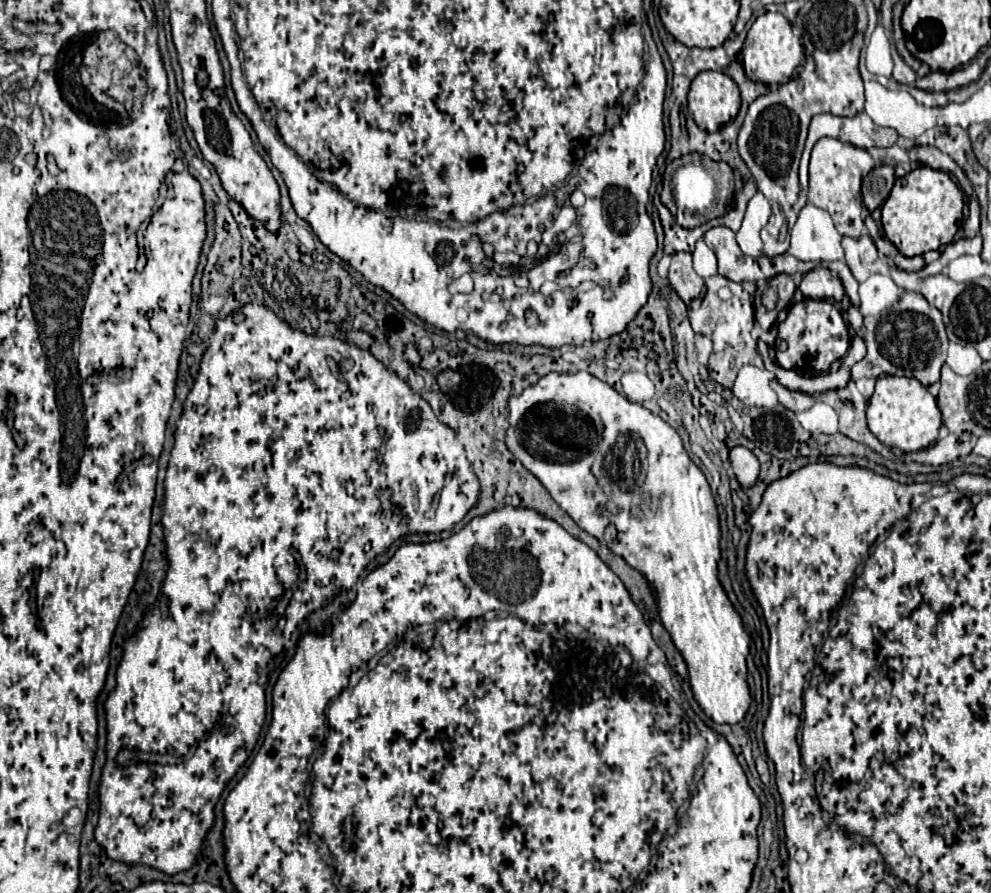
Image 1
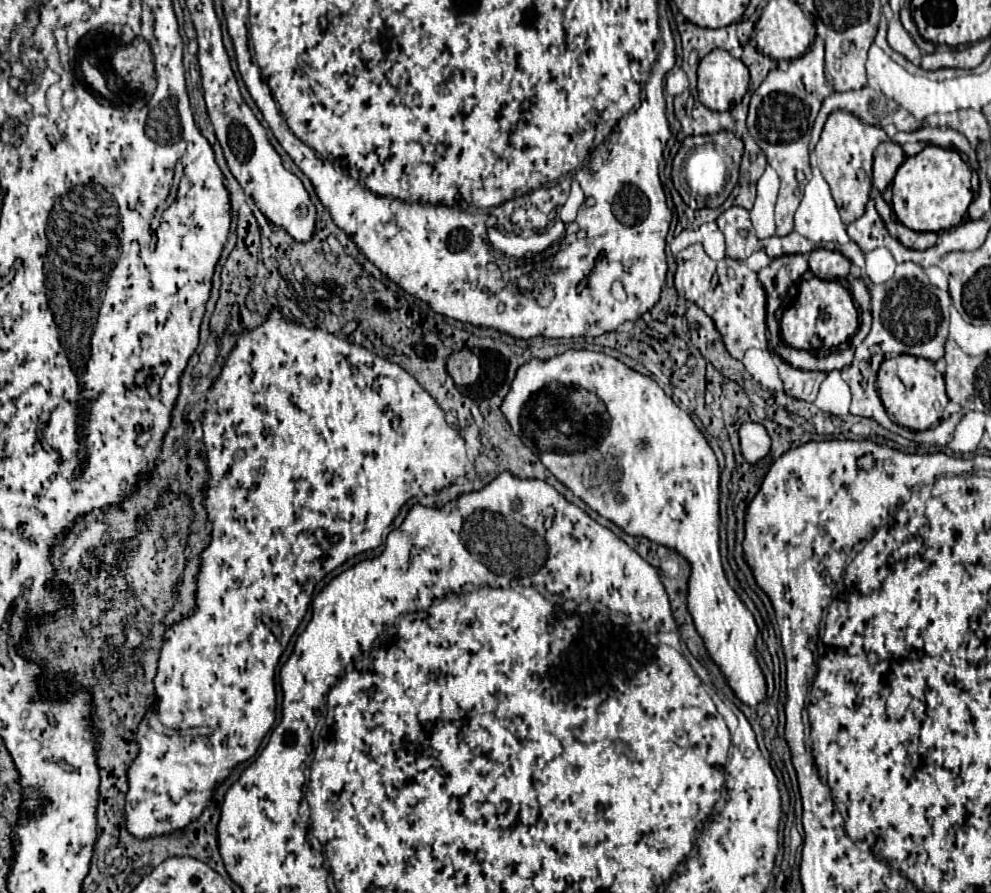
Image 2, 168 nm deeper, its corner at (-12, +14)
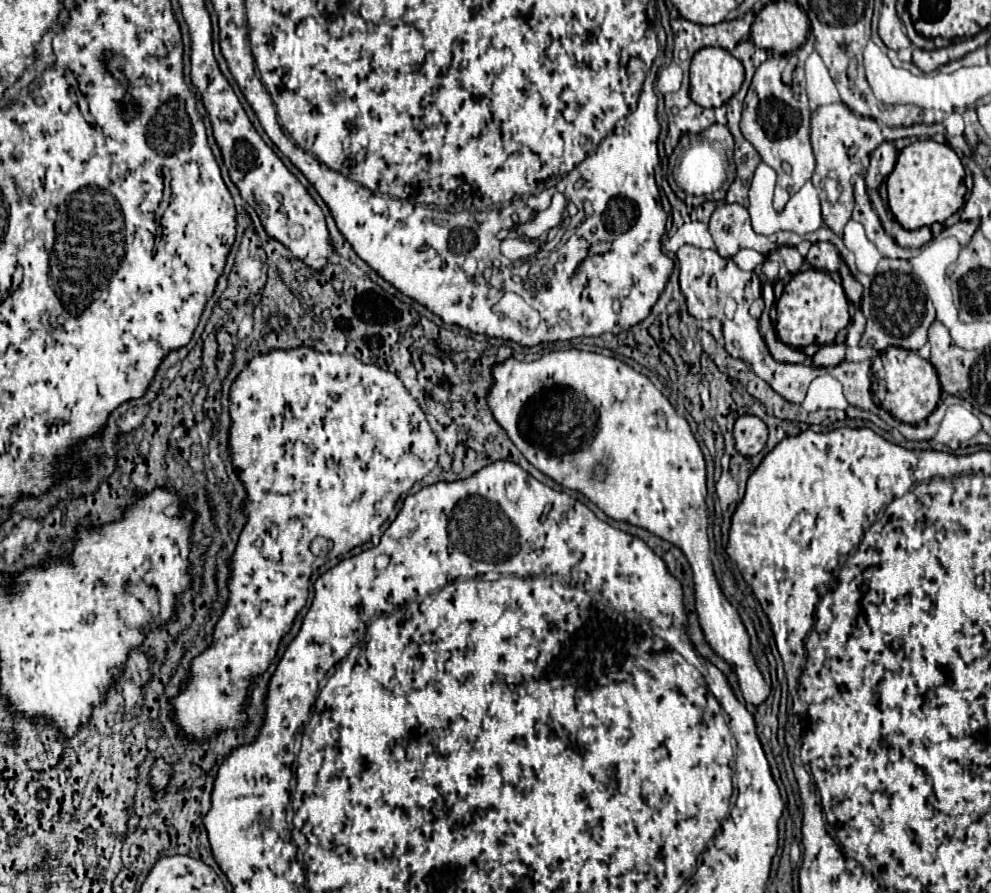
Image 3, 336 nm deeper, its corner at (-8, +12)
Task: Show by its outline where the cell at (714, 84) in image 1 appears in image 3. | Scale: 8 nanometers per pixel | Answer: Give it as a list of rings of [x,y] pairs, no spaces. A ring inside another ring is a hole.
[[[704,47],[690,63],[690,97],[702,107],[720,107],[744,81],[742,63],[720,47]]]

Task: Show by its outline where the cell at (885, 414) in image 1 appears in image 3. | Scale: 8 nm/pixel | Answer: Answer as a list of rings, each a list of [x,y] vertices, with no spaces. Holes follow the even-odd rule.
[[[888,347],[872,361],[872,393],[876,401],[902,423],[916,425],[924,421],[938,405],[940,381],[930,361],[902,347]]]

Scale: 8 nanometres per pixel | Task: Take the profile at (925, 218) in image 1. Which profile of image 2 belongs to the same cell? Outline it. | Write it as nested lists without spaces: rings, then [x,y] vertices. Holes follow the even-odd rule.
[[[928,145],[914,157],[906,157],[904,165],[898,169],[892,189],[894,199],[892,207],[900,223],[918,233],[938,233],[950,227],[960,225],[962,217],[972,203],[972,187],[970,187],[970,169],[954,149],[942,149],[936,145]]]

